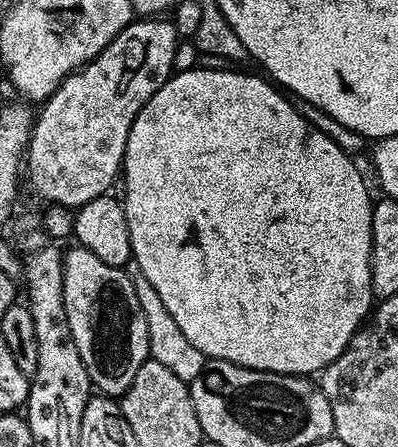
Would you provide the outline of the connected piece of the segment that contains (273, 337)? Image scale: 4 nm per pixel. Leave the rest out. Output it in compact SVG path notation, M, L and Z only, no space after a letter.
M197 67L194 71L180 71L170 75L169 80L145 102L143 109L139 109L139 113L131 125L131 133L127 137L123 164L123 183L125 179L123 206L127 217L127 229L131 237L132 262L137 263L139 269L143 269L143 277L147 277L147 281L151 281L155 293L159 293L159 301L163 301L163 305L167 305L167 313L171 313L171 317L175 317L175 325L179 325L179 329L183 329L187 341L191 341L191 345L195 345L195 349L199 349L208 358L231 361L240 367L256 371L270 371L276 375L316 376L324 371L327 365L331 365L331 361L335 361L335 357L339 357L339 353L343 353L343 349L349 347L351 337L369 318L375 306L375 296L371 289L371 213L374 200L369 199L369 187L365 184L360 169L353 164L356 163L354 156L335 141L331 141L331 137L327 137L327 133L315 129L315 125L308 123L302 117L298 104L288 94L278 90L268 78L262 77L260 74L257 74L258 76L248 75L245 71L216 71L213 67Z

